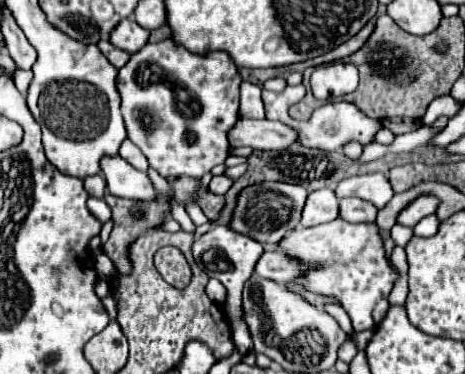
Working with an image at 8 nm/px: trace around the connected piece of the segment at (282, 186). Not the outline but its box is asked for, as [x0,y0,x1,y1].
[229,181,307,245]

